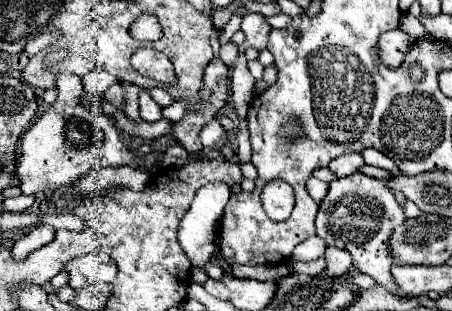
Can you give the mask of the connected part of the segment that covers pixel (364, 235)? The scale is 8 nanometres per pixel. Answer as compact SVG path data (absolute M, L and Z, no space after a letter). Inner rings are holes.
M355 172L347 178L339 178L329 184L329 192L319 206L317 212L317 236L325 238L327 246L347 248L353 256L353 266L363 274L369 274L391 294L397 294L397 284L393 284L391 266L393 260L389 256L389 236L391 230L403 224L403 208L397 204L393 192L389 192L387 184L369 178L361 172Z

